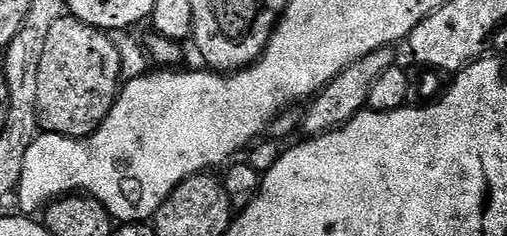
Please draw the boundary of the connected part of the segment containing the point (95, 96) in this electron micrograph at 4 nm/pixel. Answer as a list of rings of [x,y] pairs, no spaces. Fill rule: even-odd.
[[[61,16],[57,20],[57,24],[53,24],[52,30],[49,32],[49,40],[45,43],[45,52],[41,55],[41,72],[37,72],[37,112],[39,113],[40,127],[46,133],[60,134],[66,138],[89,138],[100,126],[103,125],[105,119],[109,116],[109,112],[115,107],[115,99],[119,97],[121,89],[121,81],[119,77],[123,74],[123,58],[119,55],[119,50],[115,47],[115,42],[110,33],[105,30],[98,30],[95,26],[85,24],[81,20],[70,16]]]

